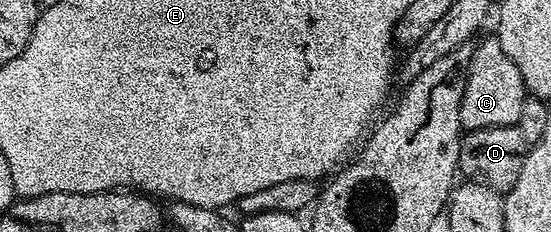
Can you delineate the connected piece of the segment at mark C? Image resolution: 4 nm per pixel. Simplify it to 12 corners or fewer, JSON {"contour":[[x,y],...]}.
{"contour":[[499,39],[471,49],[460,127],[519,125],[526,89]]}

